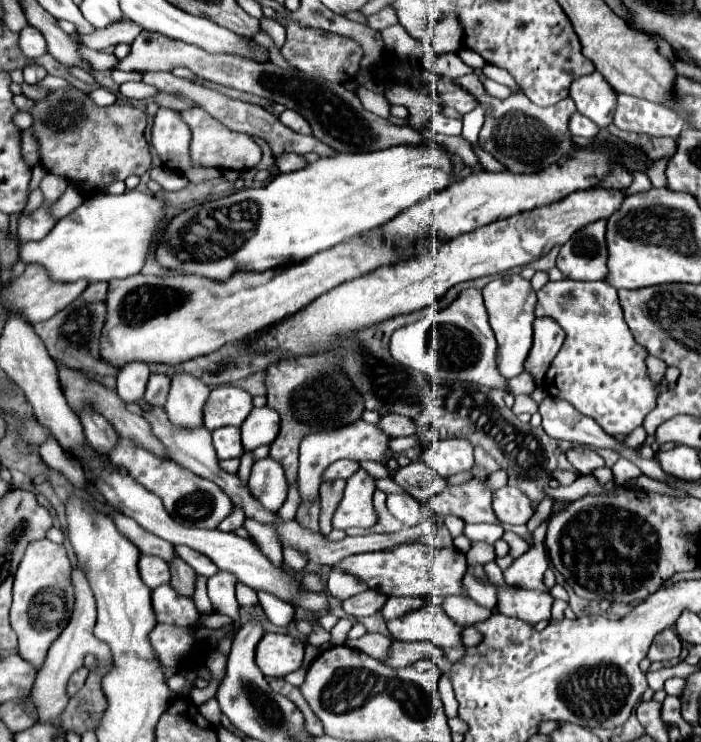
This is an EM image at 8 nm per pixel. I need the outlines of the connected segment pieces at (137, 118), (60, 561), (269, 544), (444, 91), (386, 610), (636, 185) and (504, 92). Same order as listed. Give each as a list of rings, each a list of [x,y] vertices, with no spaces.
[[[67,89],[67,91],[53,91],[51,97],[43,103],[35,103],[31,109],[31,115],[35,119],[33,131],[41,145],[41,163],[49,173],[65,177],[69,183],[77,185],[83,191],[95,191],[111,181],[125,181],[129,175],[143,175],[151,165],[149,145],[143,137],[147,115],[145,111],[127,105],[127,103],[115,103],[111,107],[97,107],[89,95],[81,89]]]
[[[49,539],[33,541],[15,573],[13,605],[11,605],[11,627],[19,637],[19,655],[39,669],[45,661],[47,649],[55,637],[67,625],[73,609],[71,589],[71,563],[63,545],[55,545]]]
[[[247,519],[243,527],[249,531],[251,539],[257,541],[259,549],[261,549],[277,567],[281,567],[281,565],[283,565],[283,555],[281,555],[279,537],[275,535],[275,533],[277,533],[277,527],[273,527],[273,525],[259,525],[259,521],[255,521],[255,519]]]
[[[443,79],[435,81],[435,93],[439,95],[441,105],[449,105],[449,107],[457,109],[461,115],[465,115],[465,113],[469,113],[469,111],[473,111],[477,107],[475,97],[471,97],[467,91],[459,89],[457,85],[447,83]]]
[[[429,595],[429,597],[389,597],[387,603],[383,605],[381,613],[383,613],[385,619],[395,619],[395,617],[401,617],[401,615],[415,611],[415,609],[429,605],[429,603],[431,605],[443,605],[445,599],[433,597],[433,595]]]
[[[633,171],[631,174],[633,176],[633,182],[632,185],[626,190],[628,195],[645,192],[653,187],[645,172]]]
[[[487,79],[483,85],[485,85],[487,93],[489,93],[489,95],[493,95],[493,97],[505,99],[505,97],[509,97],[509,95],[511,95],[511,89],[507,89],[505,85],[501,85],[501,83],[495,83],[495,81],[491,81],[491,79]]]

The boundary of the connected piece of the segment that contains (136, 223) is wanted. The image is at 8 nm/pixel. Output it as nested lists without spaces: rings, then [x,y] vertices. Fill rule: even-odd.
[[[125,191],[121,195],[93,193],[75,211],[59,219],[51,233],[41,241],[21,241],[17,237],[17,215],[11,215],[9,233],[17,239],[19,261],[41,265],[51,281],[73,283],[79,279],[113,281],[141,271],[151,241],[159,229],[165,203],[153,195]]]

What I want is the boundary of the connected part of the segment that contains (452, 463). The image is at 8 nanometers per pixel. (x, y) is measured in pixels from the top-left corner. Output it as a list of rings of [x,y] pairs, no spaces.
[[[463,439],[451,441],[433,441],[423,451],[423,463],[437,471],[441,477],[449,477],[473,467],[473,449],[471,443]]]

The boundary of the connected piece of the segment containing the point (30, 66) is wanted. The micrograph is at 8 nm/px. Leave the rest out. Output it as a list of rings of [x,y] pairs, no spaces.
[[[27,63],[25,67],[23,67],[23,75],[25,75],[25,83],[39,83],[39,81],[43,81],[43,77],[47,75],[47,71],[41,67],[41,65],[37,65],[37,63]]]

